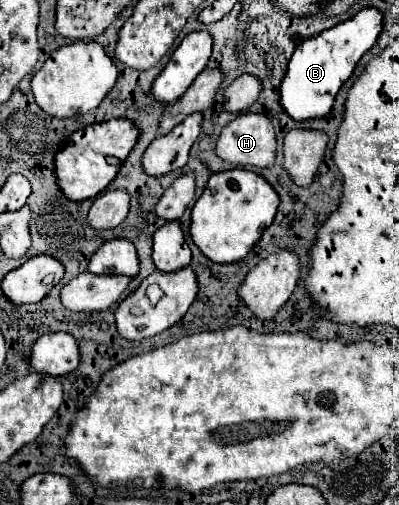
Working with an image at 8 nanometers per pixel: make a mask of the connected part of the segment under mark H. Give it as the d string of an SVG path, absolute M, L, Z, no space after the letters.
M258 113L248 115L238 115L222 129L216 141L216 155L242 167L270 167L276 157L274 127L268 117L258 117Z

